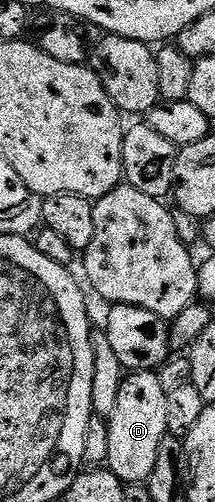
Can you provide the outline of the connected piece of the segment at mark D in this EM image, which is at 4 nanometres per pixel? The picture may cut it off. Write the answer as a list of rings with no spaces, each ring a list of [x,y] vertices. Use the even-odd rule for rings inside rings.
[[[134,371],[126,374],[119,389],[115,413],[107,417],[107,469],[126,485],[148,484],[155,463],[159,461],[159,445],[169,434],[169,391],[157,371]]]

